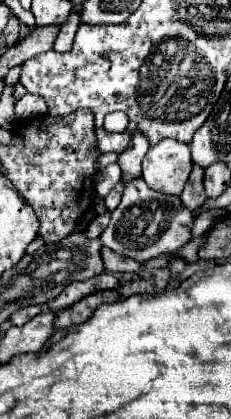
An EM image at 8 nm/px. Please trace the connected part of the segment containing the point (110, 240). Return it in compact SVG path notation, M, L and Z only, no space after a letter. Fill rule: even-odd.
M134 179L126 185L122 201L118 209L112 213L108 227L102 231L100 241L104 247L110 247L112 251L142 263L152 257L178 251L184 243L188 243L192 223L192 211L182 205L180 197L156 193L148 189L148 185L142 179Z

